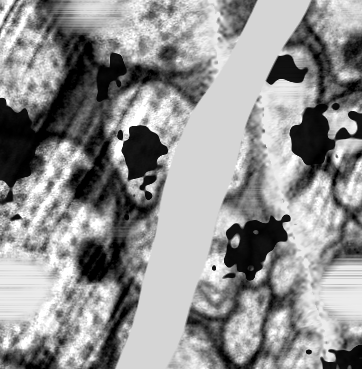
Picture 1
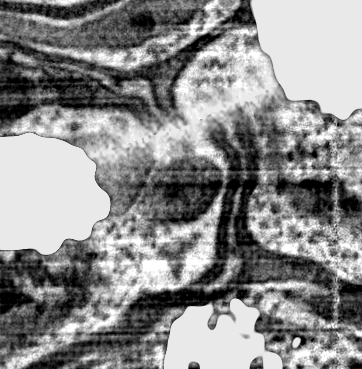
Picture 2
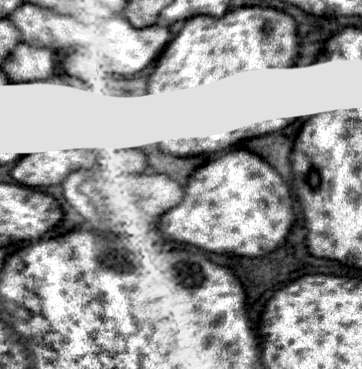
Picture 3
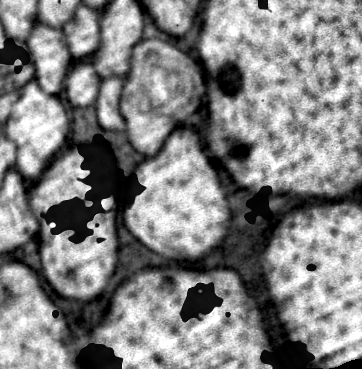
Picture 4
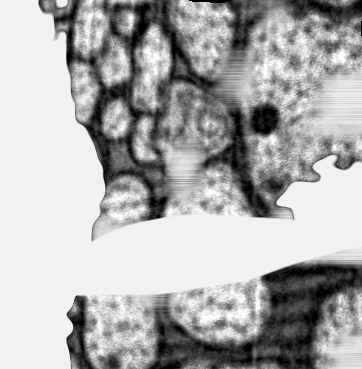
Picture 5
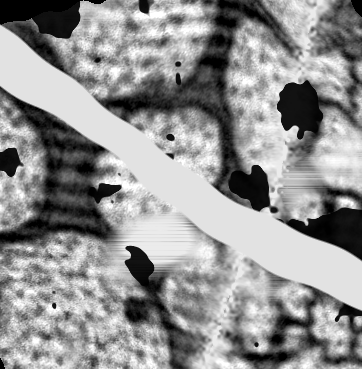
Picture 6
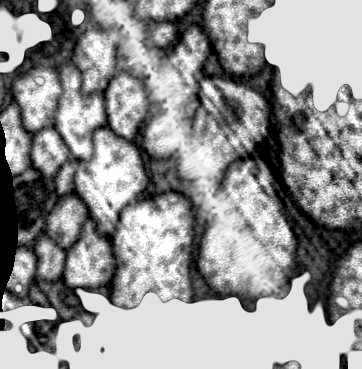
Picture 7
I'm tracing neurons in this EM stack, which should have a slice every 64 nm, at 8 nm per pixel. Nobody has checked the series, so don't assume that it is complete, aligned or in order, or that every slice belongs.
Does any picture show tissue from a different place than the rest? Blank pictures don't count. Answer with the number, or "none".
2

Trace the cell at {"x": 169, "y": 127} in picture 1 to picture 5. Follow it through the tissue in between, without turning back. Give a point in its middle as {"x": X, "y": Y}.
{"x": 219, "y": 298}

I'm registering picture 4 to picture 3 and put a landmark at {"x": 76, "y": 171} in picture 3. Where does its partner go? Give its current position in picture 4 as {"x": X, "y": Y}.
{"x": 131, "y": 54}

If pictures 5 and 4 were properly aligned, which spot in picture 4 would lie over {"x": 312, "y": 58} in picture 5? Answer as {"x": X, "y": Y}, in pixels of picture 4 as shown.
{"x": 280, "y": 22}

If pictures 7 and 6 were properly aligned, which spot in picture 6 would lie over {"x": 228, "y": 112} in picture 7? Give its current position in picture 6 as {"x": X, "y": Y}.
{"x": 198, "y": 306}

